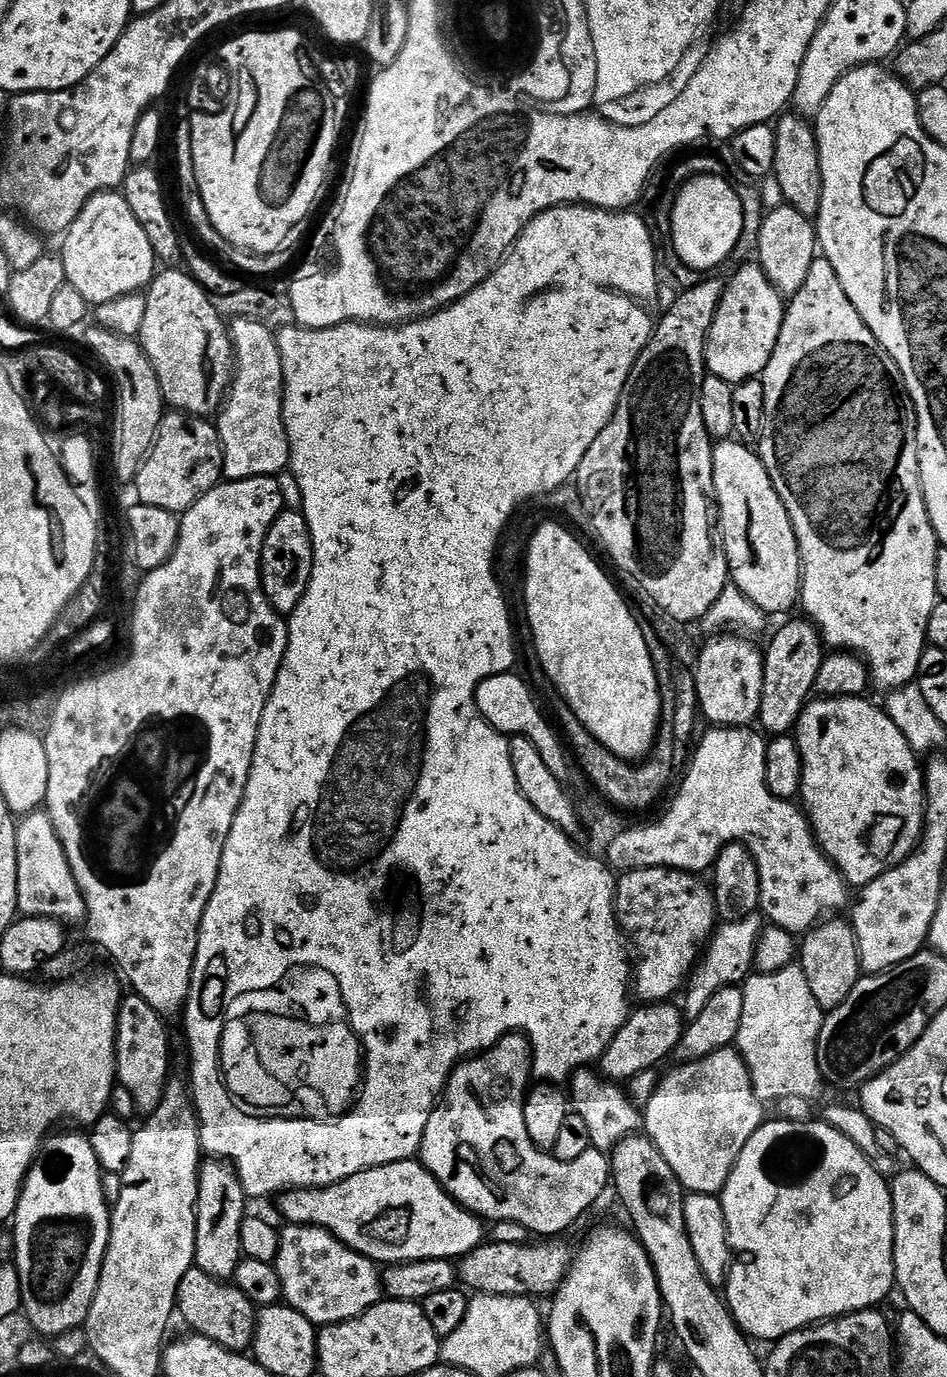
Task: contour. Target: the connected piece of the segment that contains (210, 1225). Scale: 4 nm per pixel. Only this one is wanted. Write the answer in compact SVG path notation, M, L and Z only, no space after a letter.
M216 1158L209 1161L205 1161L200 1167L199 1198L196 1203L195 1267L202 1269L204 1273L216 1280L226 1282L235 1277L236 1268L242 1259L241 1226L246 1219L244 1210L248 1197L231 1163Z

